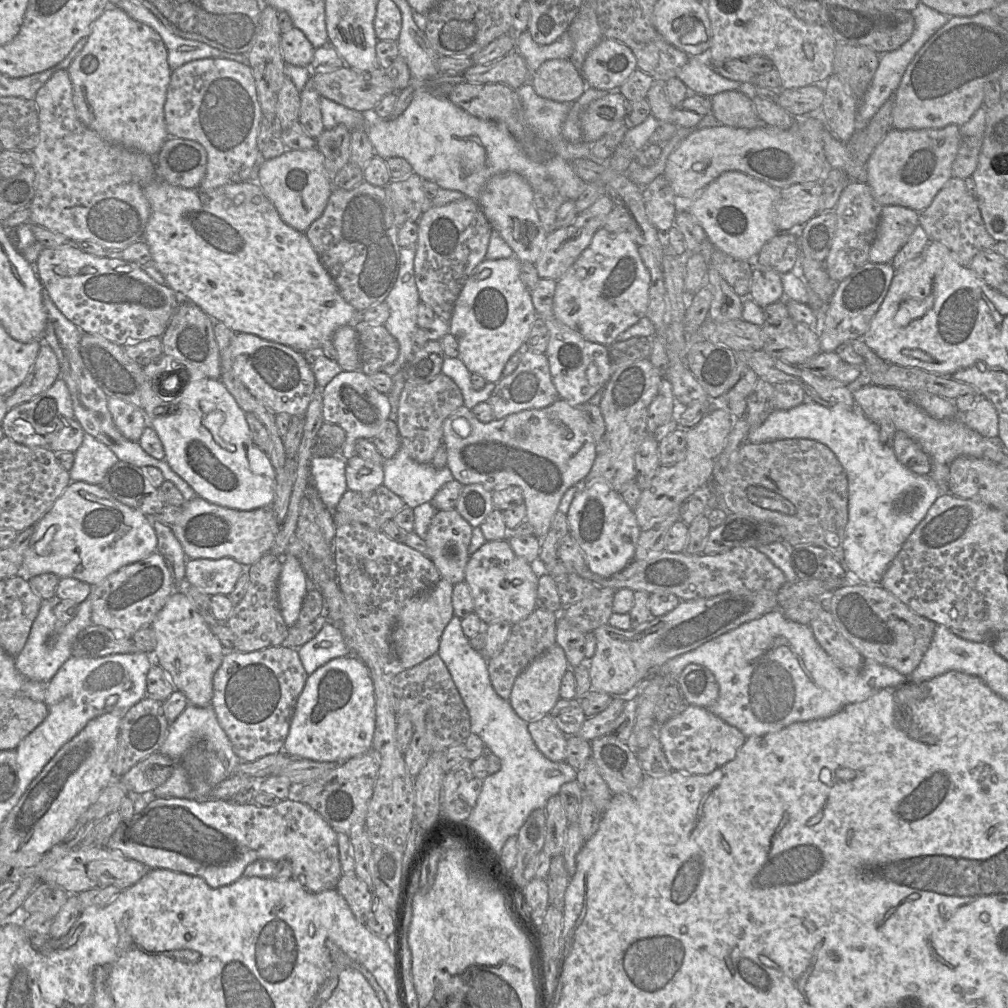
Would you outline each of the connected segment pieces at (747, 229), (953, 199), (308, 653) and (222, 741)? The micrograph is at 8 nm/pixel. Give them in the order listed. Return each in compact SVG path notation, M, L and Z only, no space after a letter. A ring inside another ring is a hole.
M725 171L708 184L686 210L697 219L716 248L752 265L763 245L779 233L774 224L774 206L780 189L740 171Z
M951 177L945 183L931 204L919 213L919 225L930 241L938 241L947 247L955 260L962 266L968 267L973 257L981 251L994 251L996 241L988 234L977 200L967 192L963 179Z
M330 620L313 639L297 651L308 675L332 659L352 655L341 629Z
M192 704L184 709L178 718L170 723L166 738L159 752L168 755L174 762L174 771L165 783L156 787L151 793L155 798L184 798L195 801L212 799L211 791L203 796L196 794L192 779L206 779L212 787L232 775L241 762L235 754L232 744L218 723L213 706L198 707ZM188 772L193 775L189 777Z

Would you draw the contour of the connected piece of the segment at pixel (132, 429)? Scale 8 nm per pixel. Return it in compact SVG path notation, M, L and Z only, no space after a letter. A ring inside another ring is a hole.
M108 398L108 409L120 433L128 440L138 442L149 421L144 412L131 403Z

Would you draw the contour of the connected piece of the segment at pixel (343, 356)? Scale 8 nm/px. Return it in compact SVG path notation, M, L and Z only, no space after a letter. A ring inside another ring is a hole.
M352 325L339 327L331 338L337 351L337 363L345 372L360 371L359 342Z

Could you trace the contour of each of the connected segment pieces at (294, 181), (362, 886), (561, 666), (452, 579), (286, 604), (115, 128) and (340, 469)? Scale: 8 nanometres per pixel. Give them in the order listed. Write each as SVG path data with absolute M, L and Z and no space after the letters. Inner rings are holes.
M317 147L311 150L288 150L281 156L269 160L261 158L259 182L281 219L302 233L321 217L334 189L326 174L324 156Z
M342 874L336 889L348 903L357 921L366 924L372 907L371 888L356 874Z
M557 643L532 661L516 678L509 702L515 713L525 722L532 722L548 715L560 699L560 685L565 672L570 668L565 652Z
M456 509L437 511L429 524L424 539L426 556L435 564L441 578L453 585L465 579L472 530Z
M292 555L282 557L282 570L278 579L278 598L283 619L293 626L307 594L307 575L300 561Z
M109 6L93 23L85 46L73 59L70 66L67 68L67 71L72 82L74 104L79 118L88 127L96 131L106 142L145 153L154 160L163 143L167 138L171 137L168 135L165 127L164 103L172 70L170 69L167 61L167 49L159 34L148 25L131 18L120 7Z
M340 456L316 457L310 463L310 484L330 511L336 509L341 497L348 490L346 460Z

